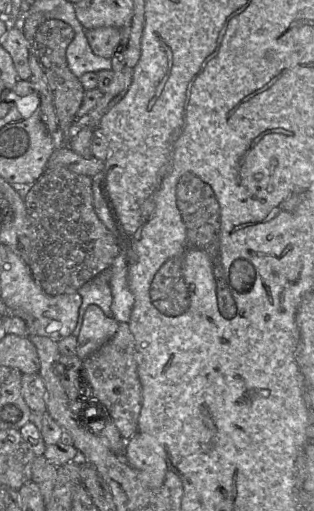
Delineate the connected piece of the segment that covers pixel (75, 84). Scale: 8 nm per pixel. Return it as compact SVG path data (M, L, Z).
M50 19L39 25L32 43L32 52L37 57L46 75L48 86L53 93L59 133L64 136L62 145L66 145L67 139L75 131L76 113L82 104L85 92L80 79L71 72L67 64L66 50L73 37L74 31L69 24L62 20Z

